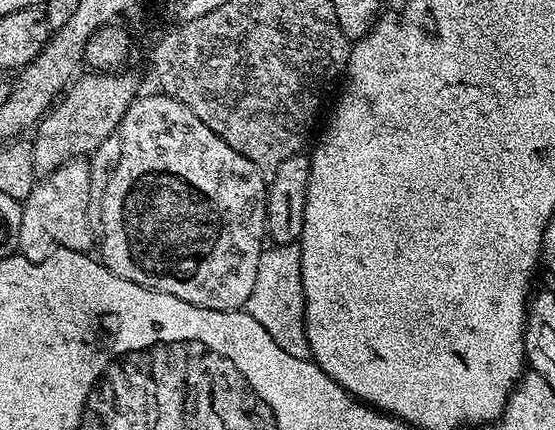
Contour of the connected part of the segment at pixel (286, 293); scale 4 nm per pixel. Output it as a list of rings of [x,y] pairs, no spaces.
[[[276,244],[268,247],[261,254],[257,266],[257,282],[253,282],[253,294],[249,294],[246,312],[265,330],[269,330],[269,338],[285,350],[285,354],[293,354],[293,358],[311,359],[311,347],[307,337],[307,327],[303,321],[305,314],[305,298],[301,282],[301,254],[298,244]]]

